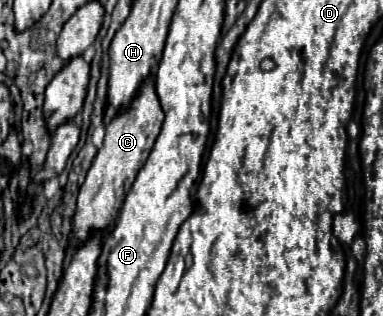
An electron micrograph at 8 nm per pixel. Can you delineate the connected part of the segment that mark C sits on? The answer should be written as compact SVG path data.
M149 75L139 93L133 97L131 105L123 111L119 111L107 125L105 143L99 149L97 157L93 159L93 165L87 173L85 183L79 189L77 197L77 213L73 221L73 229L79 241L85 241L89 237L91 229L109 229L111 221L117 217L119 207L123 205L123 199L127 191L131 189L135 181L135 173L143 167L143 161L147 161L151 147L159 135L159 129L163 125L163 111L159 105L159 97L155 93L155 79Z

